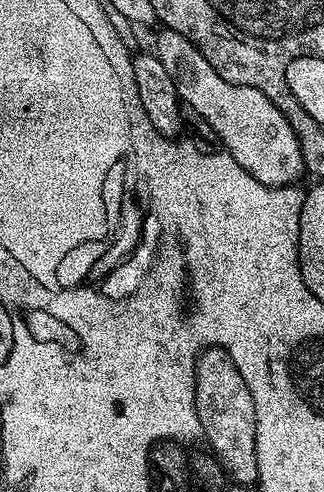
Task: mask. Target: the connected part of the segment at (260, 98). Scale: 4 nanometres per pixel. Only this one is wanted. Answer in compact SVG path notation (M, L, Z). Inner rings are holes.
M161 28L159 32L154 52L162 67L166 67L170 79L174 79L176 94L183 104L194 107L194 111L198 111L198 115L218 131L221 146L234 158L238 167L250 171L258 183L296 185L304 173L306 154L288 116L276 102L266 99L266 95L254 87L235 85L222 79L190 39L178 35L173 29Z

